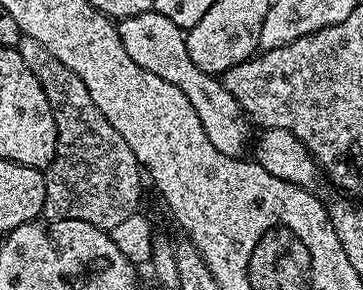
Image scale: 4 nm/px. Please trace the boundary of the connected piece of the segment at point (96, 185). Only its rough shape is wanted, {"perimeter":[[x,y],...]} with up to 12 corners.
{"perimeter":[[21,35],[56,127],[50,220],[111,230],[140,205],[140,163],[86,82]]}

